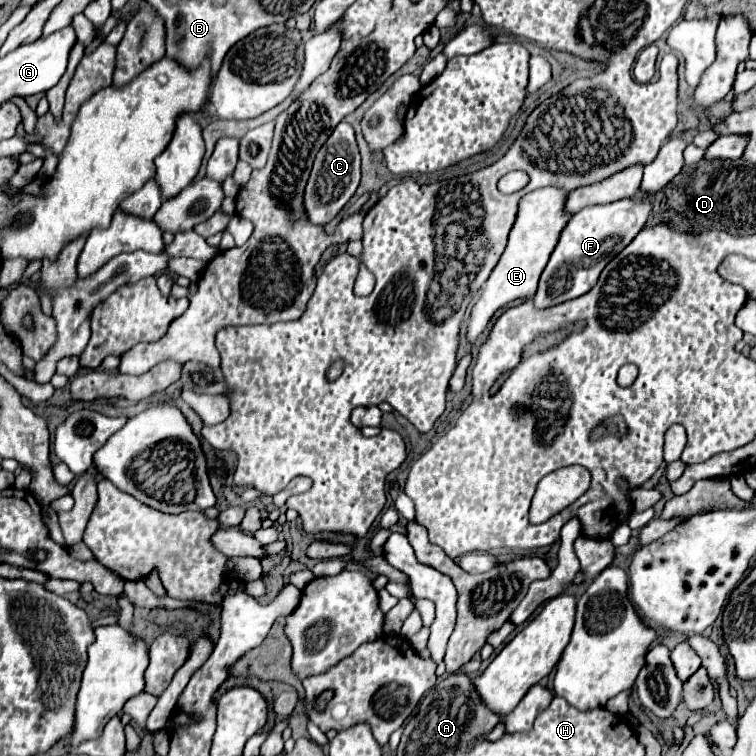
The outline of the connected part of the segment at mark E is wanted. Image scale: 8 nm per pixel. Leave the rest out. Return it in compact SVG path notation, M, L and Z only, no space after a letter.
M542 187L536 189L528 195L524 195L518 203L518 217L512 225L510 237L508 237L508 245L506 251L502 253L498 265L494 267L494 271L490 273L488 281L482 287L480 299L472 309L470 315L470 329L468 329L468 339L470 343L474 343L478 339L478 335L484 331L484 327L488 325L490 317L504 307L506 303L514 301L514 299L522 299L522 297L532 297L536 293L538 287L538 279L540 273L544 271L550 253L554 251L558 237L562 233L562 229L566 227L566 223L570 221L572 215L562 213L562 205L566 203L568 193L564 189L558 187Z

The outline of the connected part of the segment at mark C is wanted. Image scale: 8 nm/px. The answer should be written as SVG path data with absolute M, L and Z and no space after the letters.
M342 121L334 129L334 133L328 137L326 147L322 145L322 149L318 151L314 159L314 165L304 189L306 219L312 225L330 223L340 213L340 209L350 201L358 183L360 183L360 153L354 139L354 129L346 121Z

